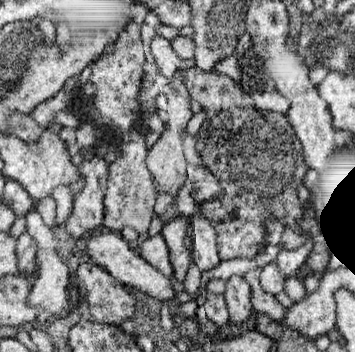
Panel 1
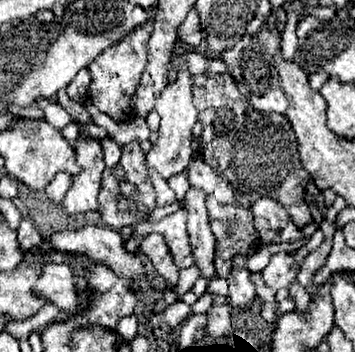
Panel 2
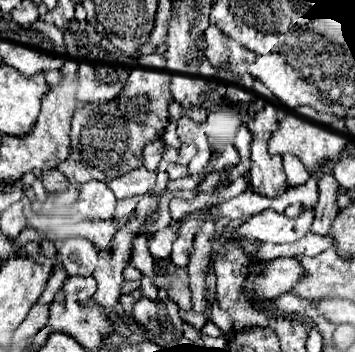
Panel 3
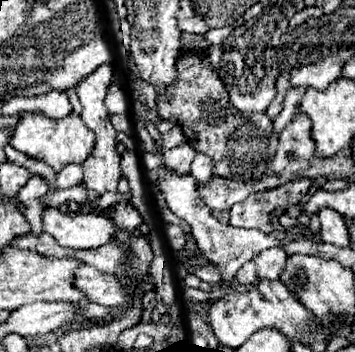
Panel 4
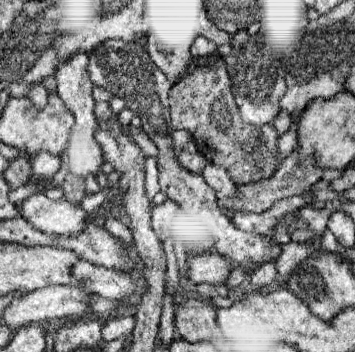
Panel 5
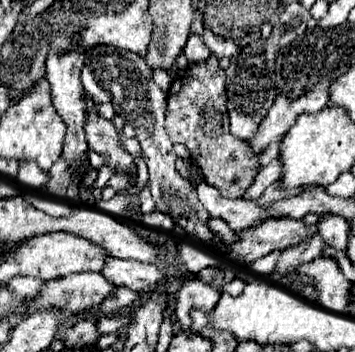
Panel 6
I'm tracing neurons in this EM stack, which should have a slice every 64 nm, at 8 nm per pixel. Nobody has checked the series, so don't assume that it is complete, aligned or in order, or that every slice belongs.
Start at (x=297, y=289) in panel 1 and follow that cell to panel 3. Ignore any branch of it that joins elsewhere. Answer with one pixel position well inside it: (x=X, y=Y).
(x=56, y=308)

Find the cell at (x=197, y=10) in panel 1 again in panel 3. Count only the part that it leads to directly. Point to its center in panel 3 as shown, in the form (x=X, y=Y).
(x=126, y=8)

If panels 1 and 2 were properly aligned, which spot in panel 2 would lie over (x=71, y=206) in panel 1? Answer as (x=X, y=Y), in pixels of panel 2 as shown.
(x=70, y=205)

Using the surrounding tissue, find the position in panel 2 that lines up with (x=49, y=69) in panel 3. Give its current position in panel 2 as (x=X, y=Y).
(x=314, y=80)

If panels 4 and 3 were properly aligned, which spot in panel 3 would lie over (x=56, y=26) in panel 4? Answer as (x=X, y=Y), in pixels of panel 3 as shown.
(x=303, y=36)

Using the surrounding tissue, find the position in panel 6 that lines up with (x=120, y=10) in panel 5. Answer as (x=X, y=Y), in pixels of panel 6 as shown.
(x=116, y=18)

